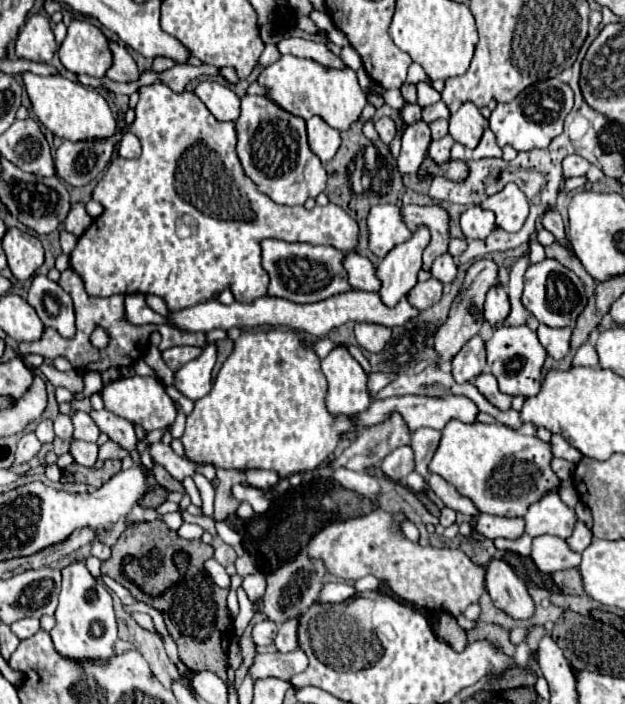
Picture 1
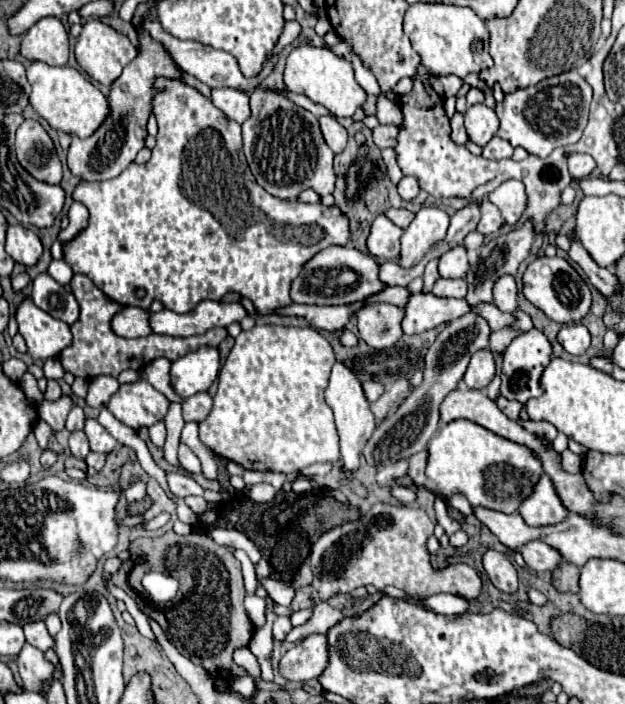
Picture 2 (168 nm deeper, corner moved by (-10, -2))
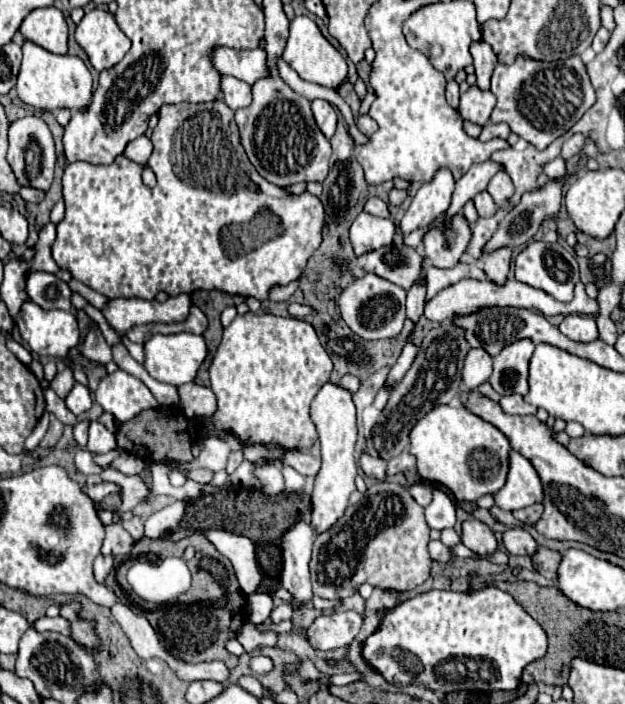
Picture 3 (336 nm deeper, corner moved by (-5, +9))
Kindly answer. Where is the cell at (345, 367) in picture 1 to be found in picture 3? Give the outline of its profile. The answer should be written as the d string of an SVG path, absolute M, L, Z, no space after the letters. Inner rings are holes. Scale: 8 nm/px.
M327 382L317 392L311 404L311 418L319 432L321 442L321 472L315 478L315 490L311 494L313 508L309 512L309 524L315 532L325 532L331 528L339 516L343 516L347 508L347 500L355 490L355 476L357 476L357 460L355 460L355 442L357 442L357 416L355 416L355 402L353 394L347 392L343 386Z

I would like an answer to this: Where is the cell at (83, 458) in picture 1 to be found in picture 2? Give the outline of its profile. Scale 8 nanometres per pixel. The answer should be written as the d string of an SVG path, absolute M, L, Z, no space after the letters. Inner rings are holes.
M72 431L70 437L68 437L68 445L70 445L72 455L78 457L78 459L86 459L86 455L90 453L88 439L86 439L86 433L84 431Z

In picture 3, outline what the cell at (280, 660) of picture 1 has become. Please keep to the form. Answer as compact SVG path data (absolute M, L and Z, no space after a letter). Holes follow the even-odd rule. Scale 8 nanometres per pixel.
M351 610L323 614L313 620L305 636L315 650L327 652L341 646L349 646L359 634L361 622L363 622L361 614L351 612Z

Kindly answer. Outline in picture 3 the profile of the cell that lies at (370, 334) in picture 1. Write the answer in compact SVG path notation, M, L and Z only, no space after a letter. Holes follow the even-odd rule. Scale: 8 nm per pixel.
M365 274L351 282L347 290L339 296L339 308L345 324L365 340L379 340L379 338L395 338L405 322L405 296L407 290L375 276Z

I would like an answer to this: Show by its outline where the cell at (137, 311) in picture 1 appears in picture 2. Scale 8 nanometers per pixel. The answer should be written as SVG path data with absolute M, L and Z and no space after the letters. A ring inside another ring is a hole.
M138 307L122 309L120 313L116 313L112 317L110 325L112 325L112 331L118 337L144 337L144 335L150 335L148 311L142 311Z

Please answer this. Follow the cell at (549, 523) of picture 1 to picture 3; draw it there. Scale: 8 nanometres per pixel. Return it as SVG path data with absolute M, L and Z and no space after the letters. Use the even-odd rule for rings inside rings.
M519 452L509 456L509 476L505 486L495 494L495 504L503 510L521 510L525 506L543 502L543 486L533 464Z

